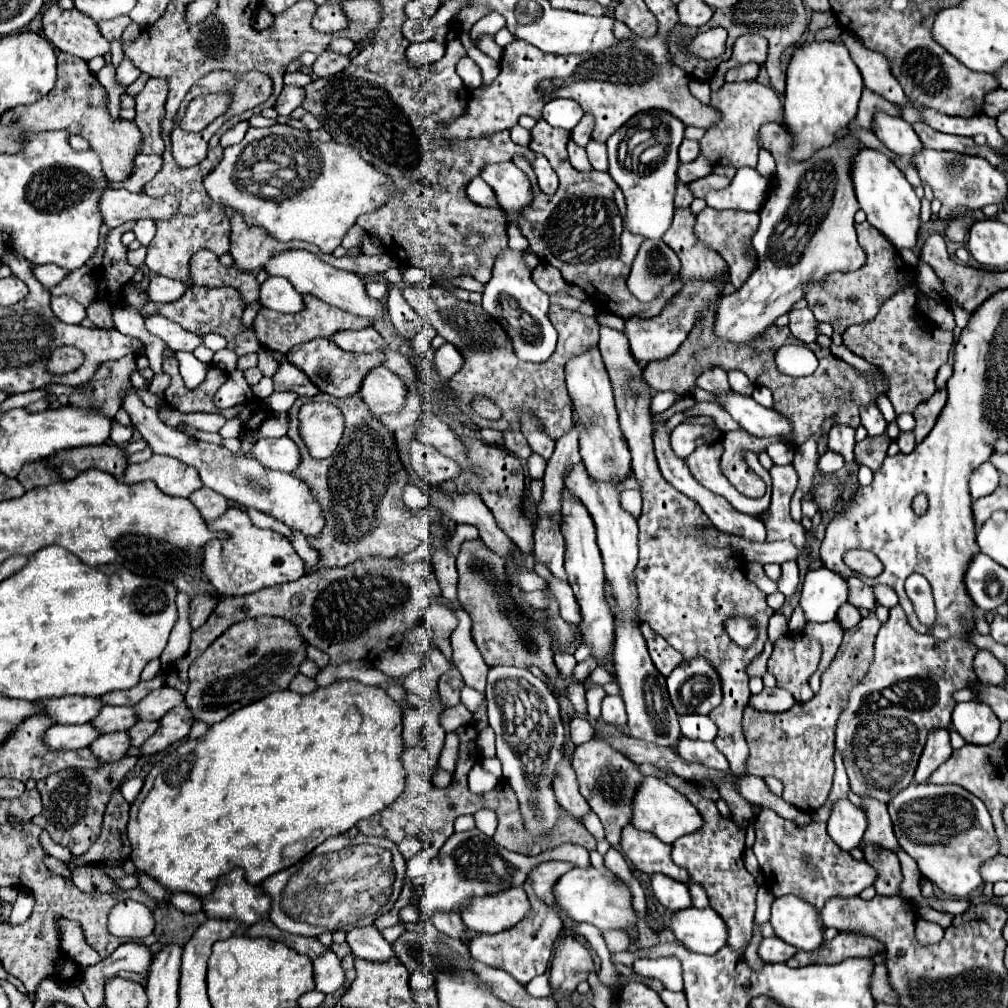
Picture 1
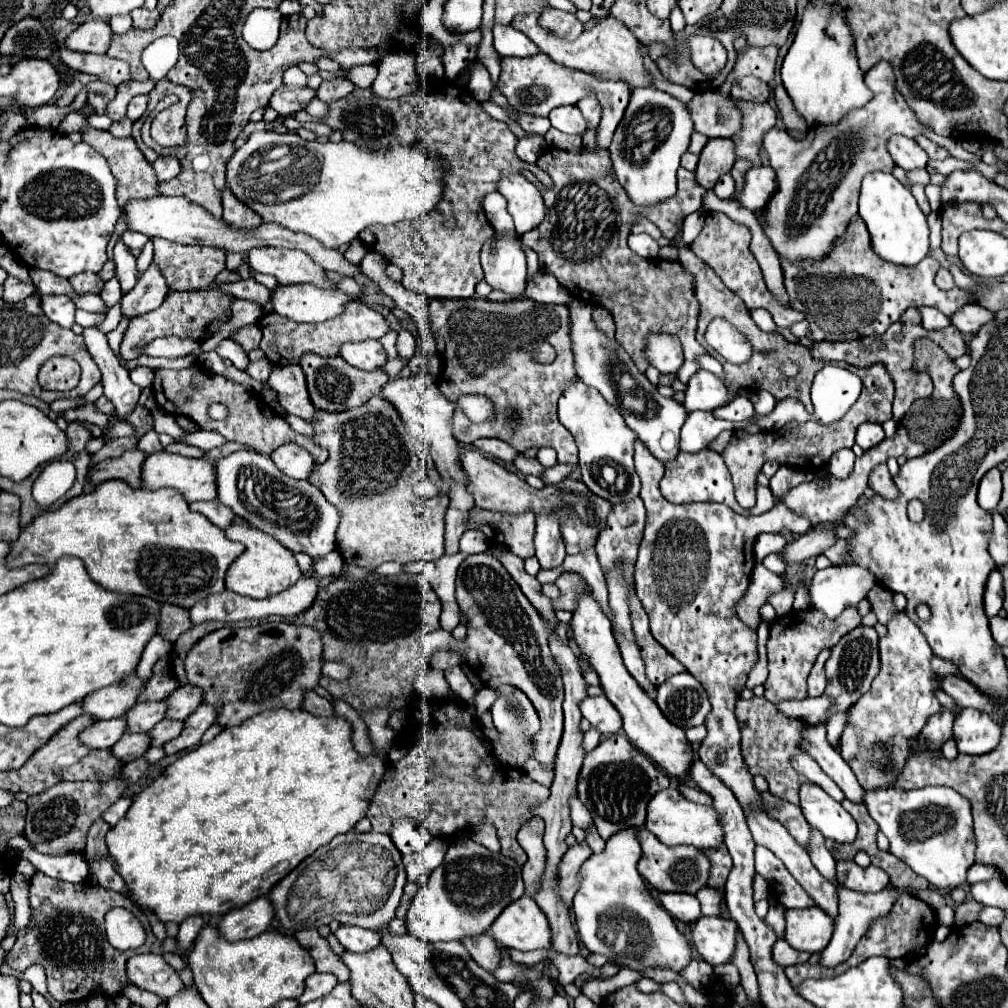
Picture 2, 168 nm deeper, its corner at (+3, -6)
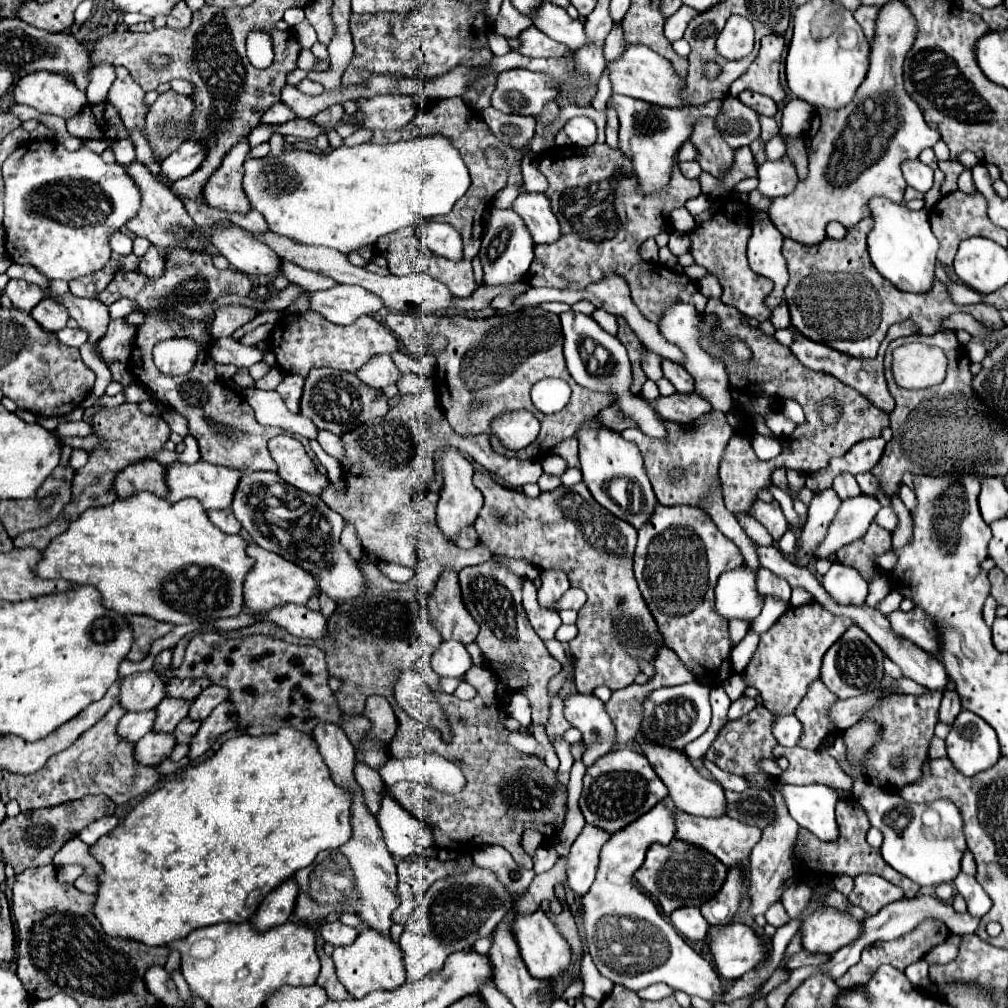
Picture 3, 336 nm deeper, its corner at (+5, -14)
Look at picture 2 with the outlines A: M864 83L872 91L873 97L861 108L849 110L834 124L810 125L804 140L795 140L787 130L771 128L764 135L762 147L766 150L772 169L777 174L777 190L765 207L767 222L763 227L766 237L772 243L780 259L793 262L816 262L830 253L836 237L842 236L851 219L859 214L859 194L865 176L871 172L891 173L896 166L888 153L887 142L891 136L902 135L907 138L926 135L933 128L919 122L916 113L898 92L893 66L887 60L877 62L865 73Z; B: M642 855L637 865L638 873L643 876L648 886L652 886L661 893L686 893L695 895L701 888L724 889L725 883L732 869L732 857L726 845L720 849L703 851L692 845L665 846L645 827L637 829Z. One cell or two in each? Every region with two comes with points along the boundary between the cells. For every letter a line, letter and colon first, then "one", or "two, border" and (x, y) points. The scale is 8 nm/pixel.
A: one
B: two, border (705, 851), (704, 853), (710, 862), (707, 886)

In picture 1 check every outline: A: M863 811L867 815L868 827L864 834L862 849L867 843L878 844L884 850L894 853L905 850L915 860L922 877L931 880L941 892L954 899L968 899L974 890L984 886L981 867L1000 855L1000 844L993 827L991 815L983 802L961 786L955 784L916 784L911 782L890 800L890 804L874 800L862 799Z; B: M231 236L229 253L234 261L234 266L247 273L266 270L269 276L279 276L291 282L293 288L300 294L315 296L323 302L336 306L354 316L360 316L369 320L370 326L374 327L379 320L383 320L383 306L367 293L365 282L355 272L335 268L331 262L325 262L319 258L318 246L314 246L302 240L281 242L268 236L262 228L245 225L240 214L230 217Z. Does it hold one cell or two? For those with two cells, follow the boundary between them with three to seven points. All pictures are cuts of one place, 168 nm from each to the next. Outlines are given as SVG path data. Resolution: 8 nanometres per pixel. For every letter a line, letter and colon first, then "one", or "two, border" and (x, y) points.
A: two, border (888, 805), (887, 811), (892, 830), (898, 844), (902, 848)
B: two, border (318, 257), (307, 249), (286, 249), (273, 256), (264, 266), (264, 269)

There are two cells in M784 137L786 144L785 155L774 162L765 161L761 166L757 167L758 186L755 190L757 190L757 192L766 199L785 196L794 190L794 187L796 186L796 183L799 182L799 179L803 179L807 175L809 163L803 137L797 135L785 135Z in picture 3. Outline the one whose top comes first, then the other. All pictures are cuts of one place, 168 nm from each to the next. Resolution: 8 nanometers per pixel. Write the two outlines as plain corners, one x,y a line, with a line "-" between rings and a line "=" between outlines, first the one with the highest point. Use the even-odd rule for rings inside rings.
784,136
786,144
786,153
785,155
789,156
789,160
793,162
795,170
799,179
803,179
807,175
808,170
808,158
807,152
805,150
805,144
803,137
800,136
=
784,155
774,162
765,161
757,167
757,184
755,190
766,199
785,196
794,190
799,177
793,162

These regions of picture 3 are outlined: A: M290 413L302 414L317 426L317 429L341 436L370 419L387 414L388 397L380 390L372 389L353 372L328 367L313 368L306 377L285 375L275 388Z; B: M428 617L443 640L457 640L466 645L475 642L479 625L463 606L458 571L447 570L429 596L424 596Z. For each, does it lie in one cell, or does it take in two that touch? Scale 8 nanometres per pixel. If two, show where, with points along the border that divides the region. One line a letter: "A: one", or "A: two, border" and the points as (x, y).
A: two, border (305, 377), (300, 396), (299, 412)
B: one

